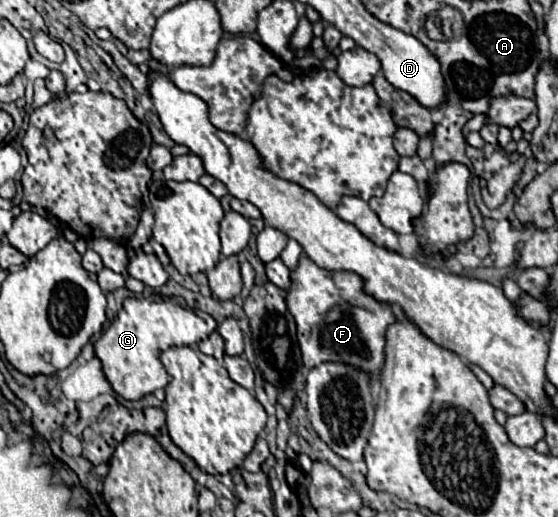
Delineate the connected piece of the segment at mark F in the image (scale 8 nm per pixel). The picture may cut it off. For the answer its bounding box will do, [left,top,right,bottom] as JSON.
[287,253,395,379]

